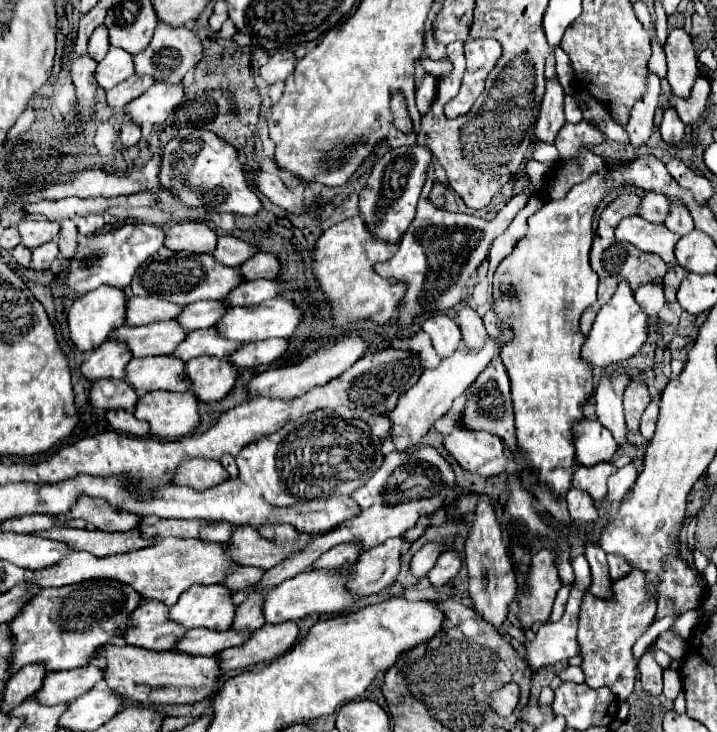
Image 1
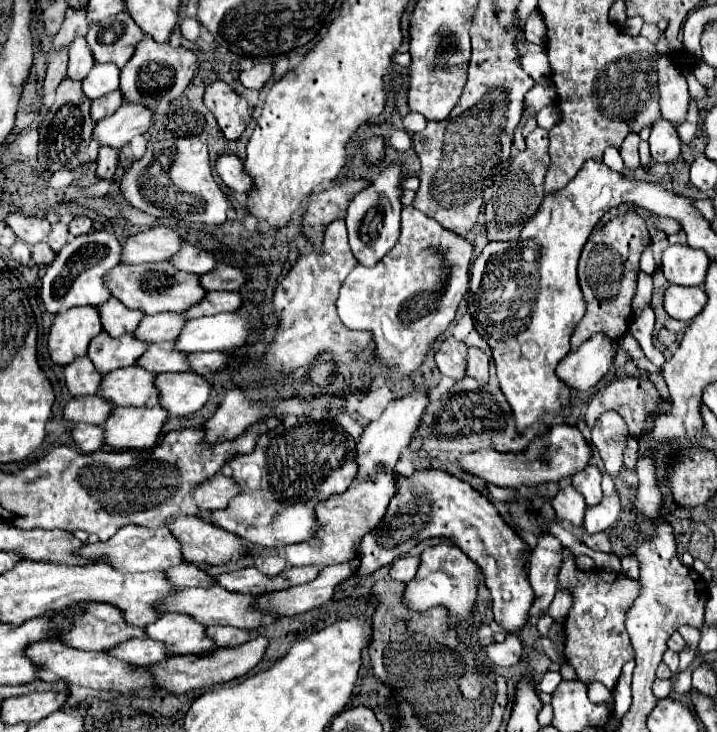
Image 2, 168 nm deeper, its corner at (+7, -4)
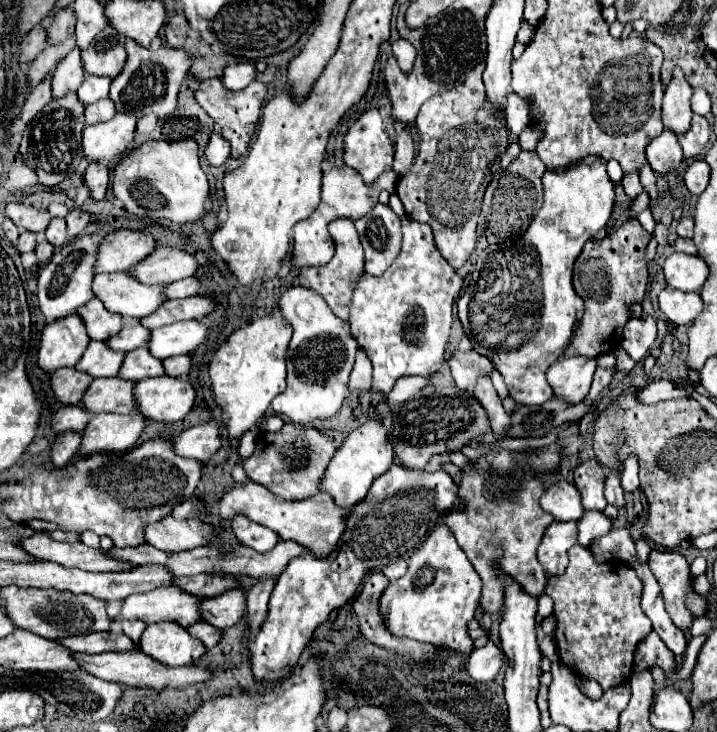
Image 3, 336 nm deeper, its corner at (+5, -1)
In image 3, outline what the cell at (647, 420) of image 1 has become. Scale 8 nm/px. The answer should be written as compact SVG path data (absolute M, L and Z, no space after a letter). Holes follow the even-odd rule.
M628 456L628 460L624 462L624 472L622 472L620 484L626 492L634 492L638 488L638 460L636 460L636 456Z

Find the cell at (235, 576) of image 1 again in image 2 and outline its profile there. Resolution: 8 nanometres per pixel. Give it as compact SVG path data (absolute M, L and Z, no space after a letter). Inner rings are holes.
M190 563L170 567L166 571L166 575L176 587L214 587L214 585L218 585L218 583L214 583L214 577L210 573L202 571L196 565L190 565Z

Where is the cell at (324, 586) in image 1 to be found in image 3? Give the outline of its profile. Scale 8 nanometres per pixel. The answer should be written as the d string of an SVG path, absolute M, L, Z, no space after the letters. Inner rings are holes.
M164 586L164 588L156 588L156 590L148 592L148 594L132 594L132 596L128 596L124 600L124 604L122 604L122 610L120 610L118 618L120 620L142 620L146 624L174 622L174 624L180 624L180 626L186 628L190 624L200 622L200 610L198 610L200 600L202 598L186 594L176 586Z

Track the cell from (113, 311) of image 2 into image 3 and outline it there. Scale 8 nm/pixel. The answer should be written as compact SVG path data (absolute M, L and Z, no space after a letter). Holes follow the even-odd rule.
M92 298L92 300L88 300L88 304L80 306L76 310L76 314L84 320L90 340L106 340L106 338L114 336L116 332L120 332L122 318L118 314L108 312L104 308L104 304L96 298Z

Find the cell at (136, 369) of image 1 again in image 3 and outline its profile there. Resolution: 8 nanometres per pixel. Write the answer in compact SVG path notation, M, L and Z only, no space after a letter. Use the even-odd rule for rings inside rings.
M96 378L84 392L82 406L92 412L116 412L116 414L132 414L136 410L136 402L132 396L134 382L122 378Z

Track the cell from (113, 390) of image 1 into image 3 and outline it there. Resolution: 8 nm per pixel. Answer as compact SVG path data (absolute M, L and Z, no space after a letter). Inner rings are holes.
M62 406L54 418L52 418L52 430L56 434L62 434L62 432L80 432L86 428L90 420L90 414L84 412L82 406Z

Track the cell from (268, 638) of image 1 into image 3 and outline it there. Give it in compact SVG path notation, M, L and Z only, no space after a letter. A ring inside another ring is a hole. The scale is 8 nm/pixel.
M132 650L132 652L102 652L102 654L74 654L78 666L100 678L106 682L118 682L124 686L136 686L136 688L154 688L154 690L164 690L164 688L186 688L192 684L200 684L206 682L210 678L210 670L202 668L202 666L178 666L178 668L170 668L164 664L158 664L156 660L148 658L144 652L140 650Z

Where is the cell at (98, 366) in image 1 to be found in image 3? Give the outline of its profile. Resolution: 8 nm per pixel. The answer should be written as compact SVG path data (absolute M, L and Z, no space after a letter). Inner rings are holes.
M60 368L50 374L50 388L60 404L78 406L82 394L90 386L92 378L76 368Z

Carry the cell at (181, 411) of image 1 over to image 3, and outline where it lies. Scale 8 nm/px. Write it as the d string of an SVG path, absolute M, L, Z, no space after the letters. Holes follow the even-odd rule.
M138 412L128 416L120 414L94 414L88 426L82 430L80 456L94 452L126 452L142 434L146 422Z

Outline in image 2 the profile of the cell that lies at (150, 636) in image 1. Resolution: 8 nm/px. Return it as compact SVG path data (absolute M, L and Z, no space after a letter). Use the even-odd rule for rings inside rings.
M86 603L82 609L84 615L76 619L74 627L68 635L62 635L62 643L86 649L86 651L110 651L110 647L118 647L126 639L146 639L146 629L130 627L126 619L122 619L122 611L118 607L110 607L108 603Z

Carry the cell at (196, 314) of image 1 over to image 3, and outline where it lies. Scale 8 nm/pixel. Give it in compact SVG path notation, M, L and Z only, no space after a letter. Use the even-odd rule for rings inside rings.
M124 320L122 324L122 330L108 338L106 344L116 350L116 352L130 352L130 350L136 350L136 348L144 348L150 340L150 330L146 330L144 326L140 326L138 320Z

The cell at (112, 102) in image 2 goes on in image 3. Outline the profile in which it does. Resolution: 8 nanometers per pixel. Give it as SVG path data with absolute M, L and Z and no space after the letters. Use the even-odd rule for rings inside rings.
M102 98L96 104L86 106L84 110L84 118L86 118L86 126L98 124L98 122L108 122L112 116L116 114L116 108L112 104L110 98Z

